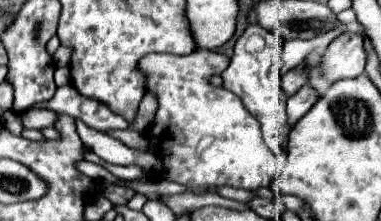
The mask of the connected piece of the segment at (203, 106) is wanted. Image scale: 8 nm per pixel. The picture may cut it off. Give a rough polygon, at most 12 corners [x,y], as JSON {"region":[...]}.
{"region":[[194,50],[138,62],[158,100],[150,148],[76,120],[108,164],[204,194],[270,188],[287,161],[216,88],[230,58]]}

